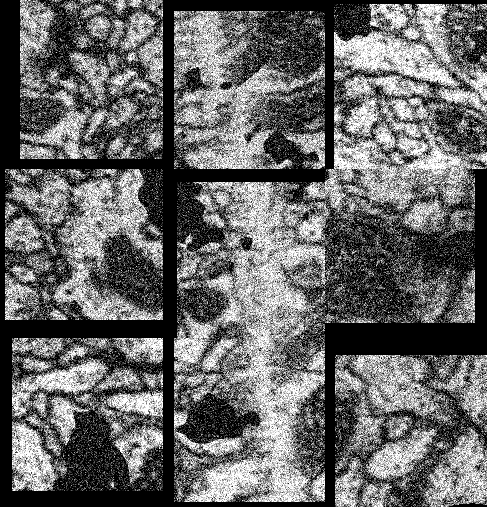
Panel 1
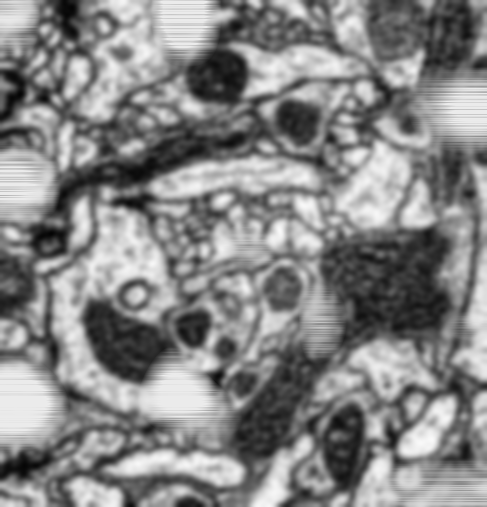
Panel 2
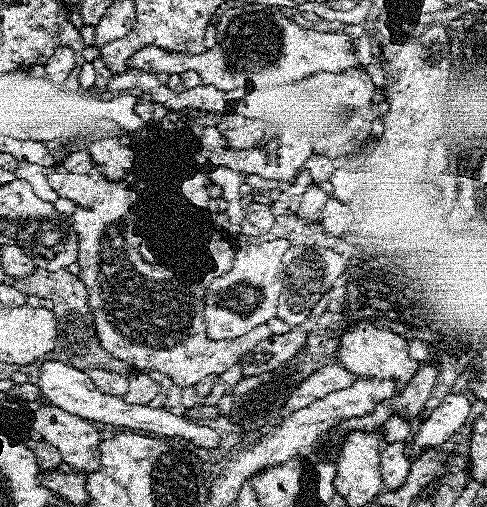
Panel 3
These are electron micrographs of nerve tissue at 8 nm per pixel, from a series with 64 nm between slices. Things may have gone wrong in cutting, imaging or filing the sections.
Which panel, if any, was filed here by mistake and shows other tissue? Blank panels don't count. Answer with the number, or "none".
none

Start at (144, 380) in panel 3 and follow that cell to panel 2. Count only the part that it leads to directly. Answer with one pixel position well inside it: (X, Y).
(138, 439)

